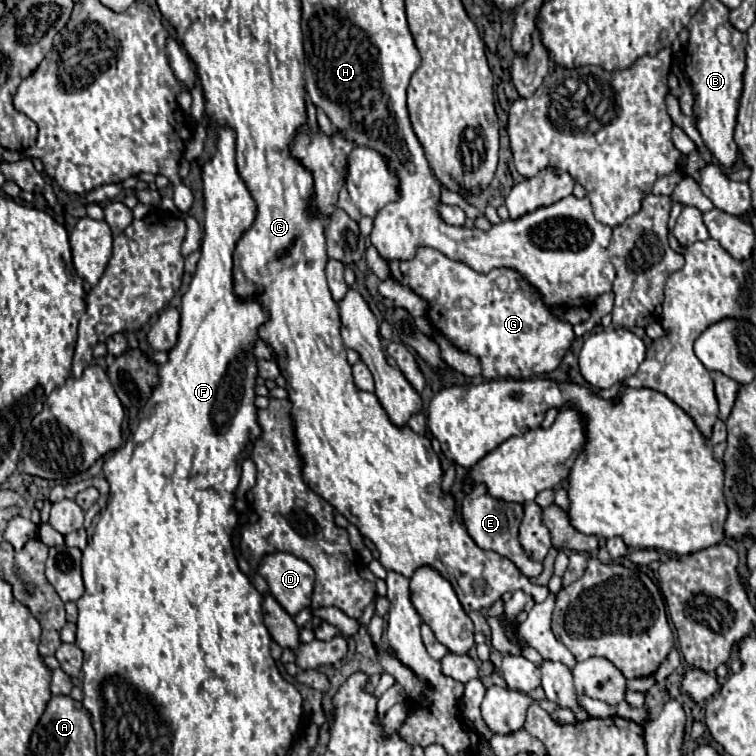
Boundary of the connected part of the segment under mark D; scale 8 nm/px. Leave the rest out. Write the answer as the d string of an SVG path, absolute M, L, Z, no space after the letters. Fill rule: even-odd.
M276 551L260 559L258 573L266 579L274 599L294 617L300 609L310 607L314 587L314 569L292 553Z

